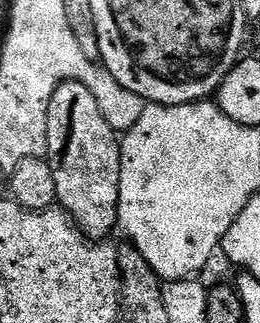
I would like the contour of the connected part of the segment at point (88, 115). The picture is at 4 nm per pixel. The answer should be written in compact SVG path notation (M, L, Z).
M70 82L62 84L55 97L55 124L61 127L61 136L65 139L65 153L61 161L56 161L57 199L78 228L90 238L105 238L113 227L118 227L123 212L123 177L125 162L123 159L123 140L118 132L109 125L95 94L85 84Z

